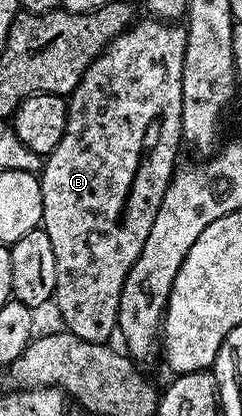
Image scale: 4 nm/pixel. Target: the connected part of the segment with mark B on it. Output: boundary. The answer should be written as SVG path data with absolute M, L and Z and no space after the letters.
M144 17L127 27L89 64L67 101L67 123L60 143L42 163L39 187L43 221L41 228L53 244L57 260L57 284L53 306L63 317L65 330L83 341L108 341L119 324L119 301L125 276L133 268L141 247L153 228L153 216L161 208L165 188L171 183L183 142L181 128L182 68L187 31L182 25Z

